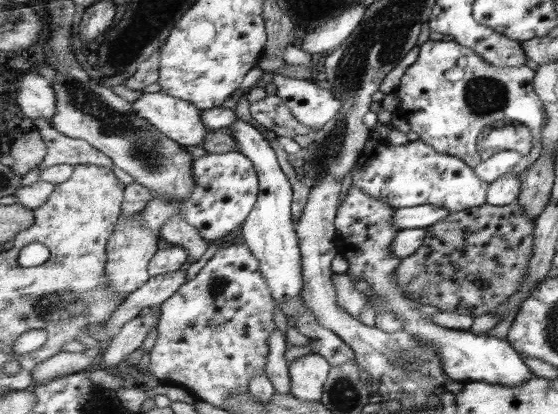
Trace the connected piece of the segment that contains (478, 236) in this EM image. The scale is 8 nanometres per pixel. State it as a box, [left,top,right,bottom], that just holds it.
[394,202,535,318]

